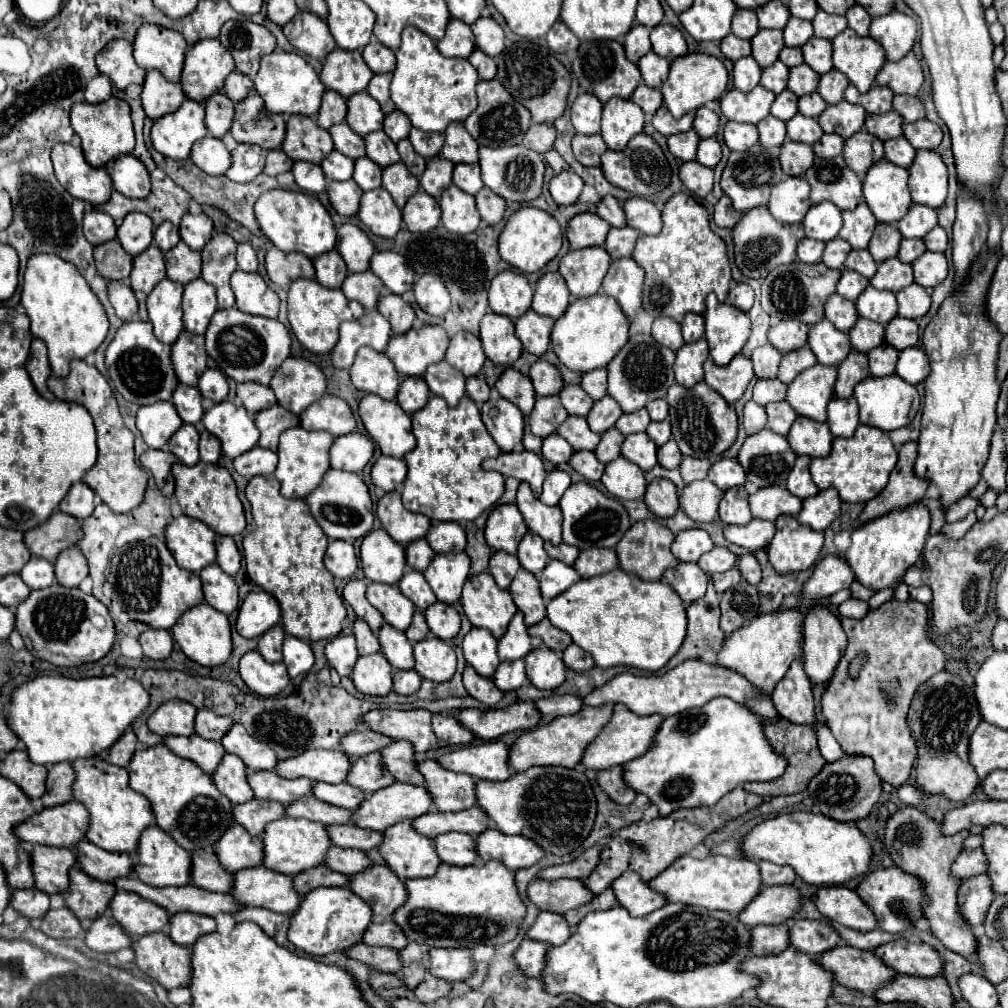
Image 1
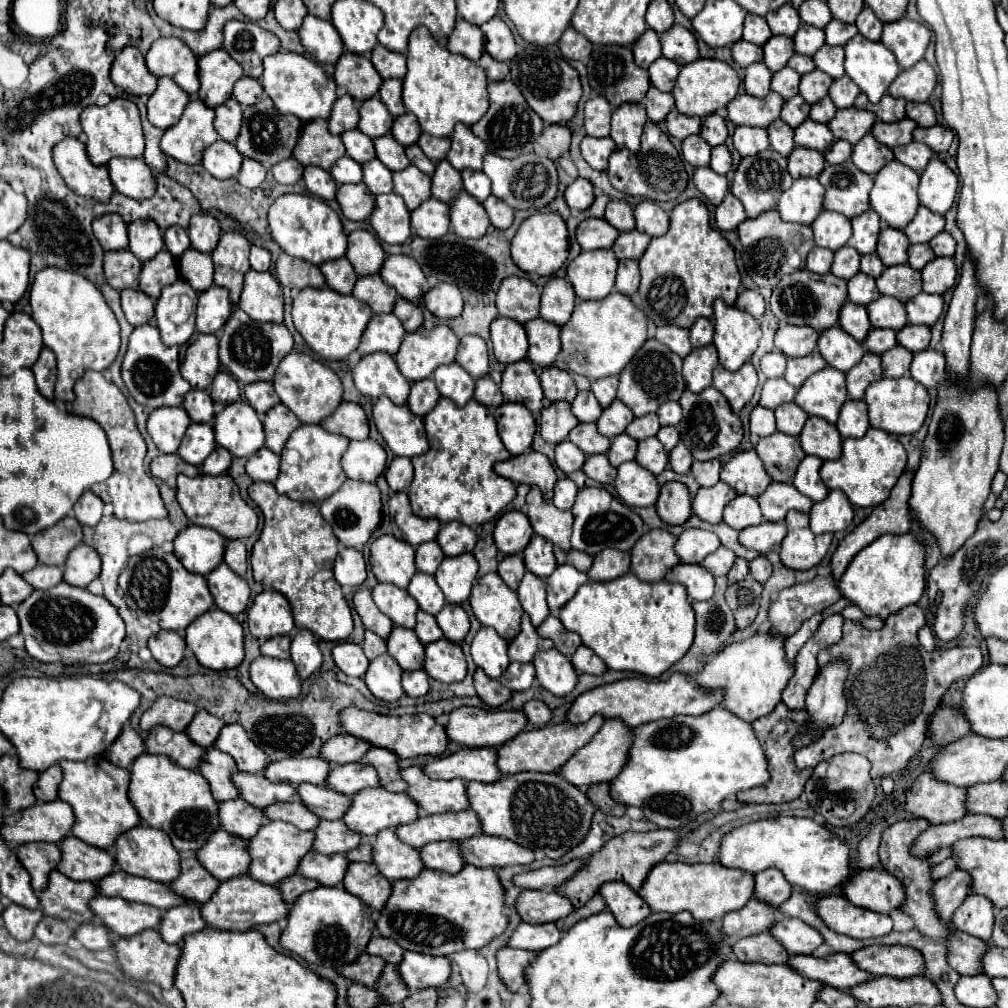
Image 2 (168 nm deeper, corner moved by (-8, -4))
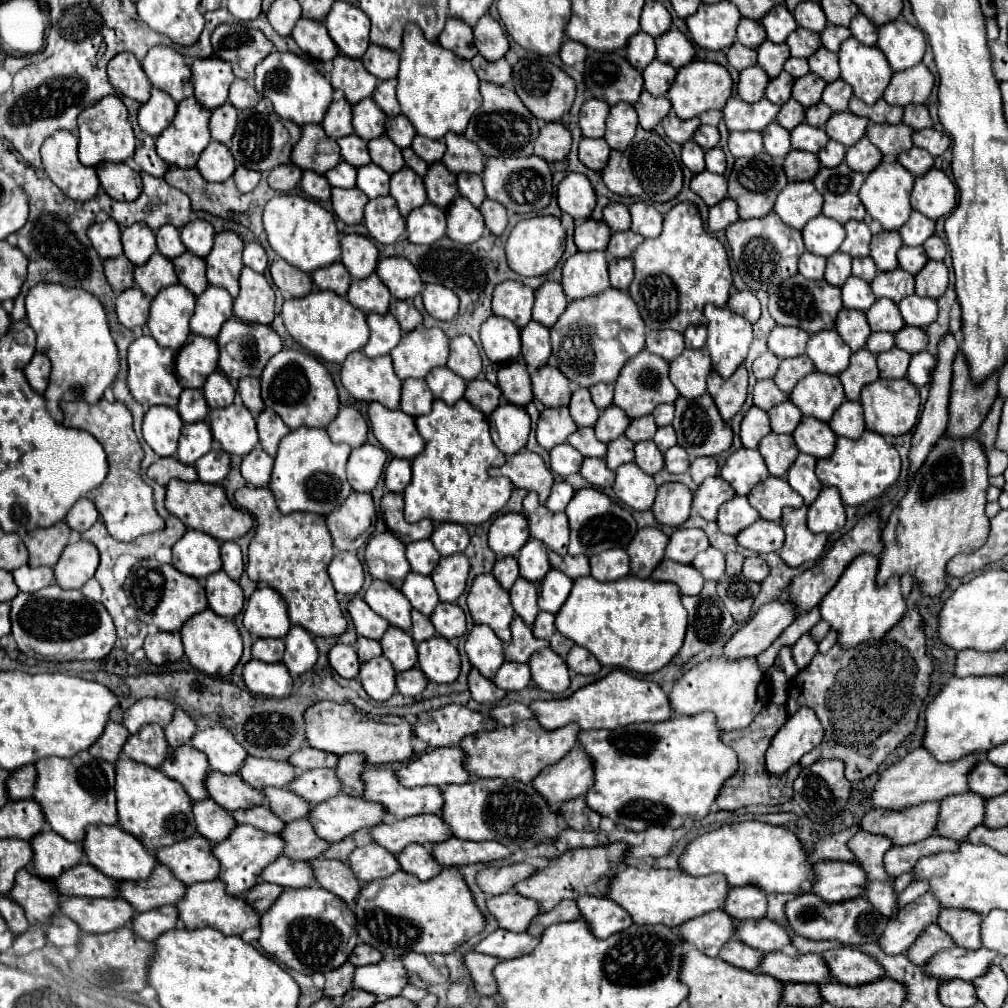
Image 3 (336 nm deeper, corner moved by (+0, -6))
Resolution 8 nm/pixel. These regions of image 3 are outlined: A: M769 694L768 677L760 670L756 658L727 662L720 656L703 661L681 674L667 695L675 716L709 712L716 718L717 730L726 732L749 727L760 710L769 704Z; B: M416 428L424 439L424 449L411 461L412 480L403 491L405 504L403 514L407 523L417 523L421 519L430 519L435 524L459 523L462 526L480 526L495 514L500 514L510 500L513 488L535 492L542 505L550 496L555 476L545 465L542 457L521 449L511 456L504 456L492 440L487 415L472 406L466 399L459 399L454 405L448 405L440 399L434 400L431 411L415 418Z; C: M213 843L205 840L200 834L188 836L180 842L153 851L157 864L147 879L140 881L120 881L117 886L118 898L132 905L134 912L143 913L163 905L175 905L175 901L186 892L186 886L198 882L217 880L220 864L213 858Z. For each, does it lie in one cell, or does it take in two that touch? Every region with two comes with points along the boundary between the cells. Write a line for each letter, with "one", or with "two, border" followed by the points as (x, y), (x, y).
A: one
B: two, border (506, 457), (502, 464), (488, 472), (491, 475), (503, 475), (513, 487)
C: two, border (157, 864), (162, 865), (185, 886)

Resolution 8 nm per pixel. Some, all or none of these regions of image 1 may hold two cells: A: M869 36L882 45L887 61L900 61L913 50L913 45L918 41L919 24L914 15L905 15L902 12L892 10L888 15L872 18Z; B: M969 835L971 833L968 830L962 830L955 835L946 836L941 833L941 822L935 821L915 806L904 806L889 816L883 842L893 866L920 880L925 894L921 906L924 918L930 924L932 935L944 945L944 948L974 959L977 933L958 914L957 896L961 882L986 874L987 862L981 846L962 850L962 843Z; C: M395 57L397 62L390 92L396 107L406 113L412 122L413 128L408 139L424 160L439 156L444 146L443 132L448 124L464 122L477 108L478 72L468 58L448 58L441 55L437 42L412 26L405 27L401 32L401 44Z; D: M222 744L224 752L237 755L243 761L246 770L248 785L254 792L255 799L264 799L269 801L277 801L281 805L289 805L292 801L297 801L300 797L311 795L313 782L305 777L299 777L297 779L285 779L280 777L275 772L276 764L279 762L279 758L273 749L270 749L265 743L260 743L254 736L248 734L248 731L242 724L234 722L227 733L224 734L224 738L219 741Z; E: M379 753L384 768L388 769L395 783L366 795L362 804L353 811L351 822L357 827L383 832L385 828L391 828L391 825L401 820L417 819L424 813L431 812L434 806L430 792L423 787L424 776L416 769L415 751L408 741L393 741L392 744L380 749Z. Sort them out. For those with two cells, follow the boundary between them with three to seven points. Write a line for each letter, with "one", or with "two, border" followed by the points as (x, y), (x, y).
A: one
B: two, border (962, 850), (949, 867), (949, 873), (960, 882)
C: two, border (413, 128), (428, 131), (442, 133)
D: two, border (274, 770), (265, 769), (247, 772)
E: two, border (395, 782), (407, 782), (422, 786)

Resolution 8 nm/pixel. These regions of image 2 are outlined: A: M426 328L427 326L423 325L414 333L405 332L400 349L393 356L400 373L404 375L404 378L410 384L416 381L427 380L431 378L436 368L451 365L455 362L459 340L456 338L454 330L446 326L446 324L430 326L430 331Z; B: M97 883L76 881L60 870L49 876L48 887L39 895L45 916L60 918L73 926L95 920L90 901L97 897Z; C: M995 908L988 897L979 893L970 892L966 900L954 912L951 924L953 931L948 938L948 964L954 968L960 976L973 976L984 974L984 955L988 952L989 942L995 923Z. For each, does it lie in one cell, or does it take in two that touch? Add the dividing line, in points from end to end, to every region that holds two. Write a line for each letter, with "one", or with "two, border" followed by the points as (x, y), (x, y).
A: one
B: one
C: two, border (954, 929), (958, 928), (988, 942)

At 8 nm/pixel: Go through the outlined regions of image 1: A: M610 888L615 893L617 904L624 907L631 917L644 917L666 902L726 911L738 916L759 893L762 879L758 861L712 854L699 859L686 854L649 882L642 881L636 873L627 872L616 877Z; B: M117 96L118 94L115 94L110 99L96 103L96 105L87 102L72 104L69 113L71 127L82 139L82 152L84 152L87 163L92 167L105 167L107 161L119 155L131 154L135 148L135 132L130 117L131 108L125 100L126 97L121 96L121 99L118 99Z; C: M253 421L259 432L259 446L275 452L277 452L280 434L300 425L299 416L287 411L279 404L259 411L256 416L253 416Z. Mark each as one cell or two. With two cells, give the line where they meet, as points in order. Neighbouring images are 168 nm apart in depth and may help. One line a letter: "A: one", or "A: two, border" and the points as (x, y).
A: two, border (648, 882), (647, 884), (653, 890), (659, 892), (666, 901)
B: one
C: one

